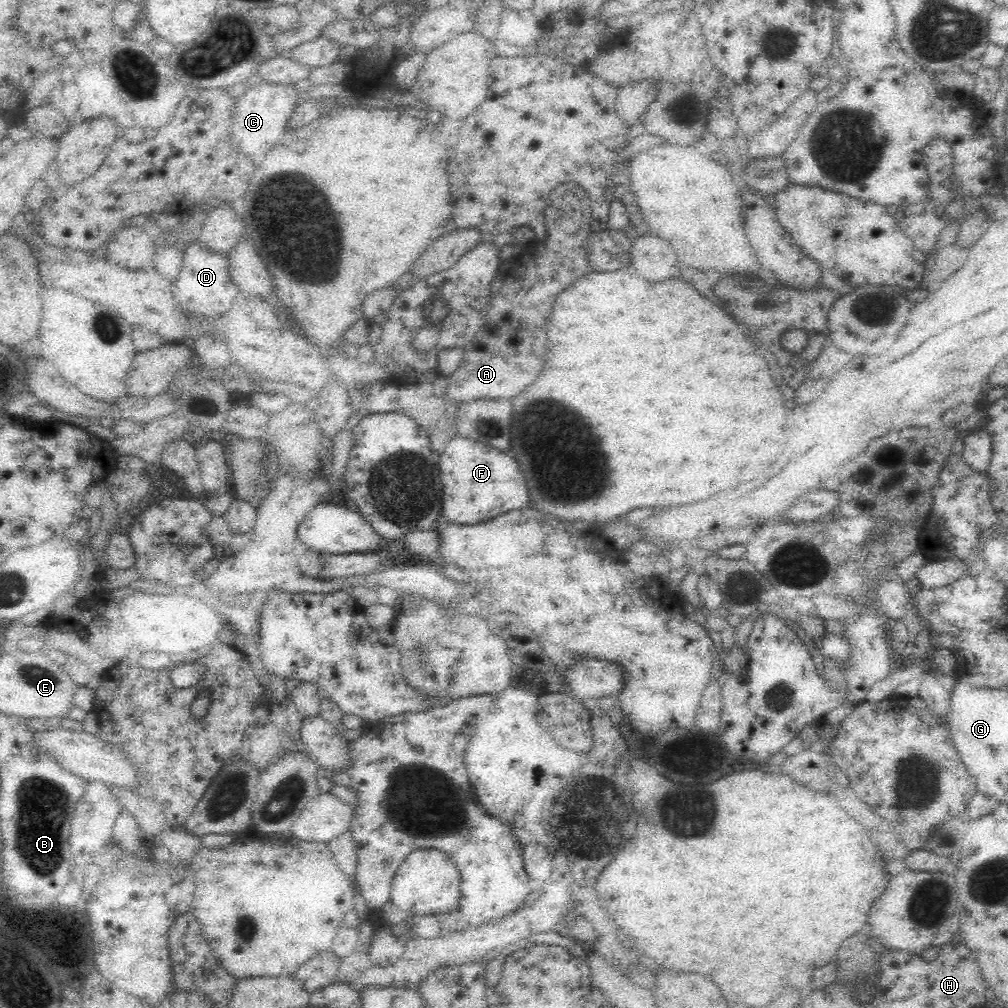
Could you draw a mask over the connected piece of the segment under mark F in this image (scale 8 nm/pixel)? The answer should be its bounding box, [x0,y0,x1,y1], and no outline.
[438,431,530,525]

